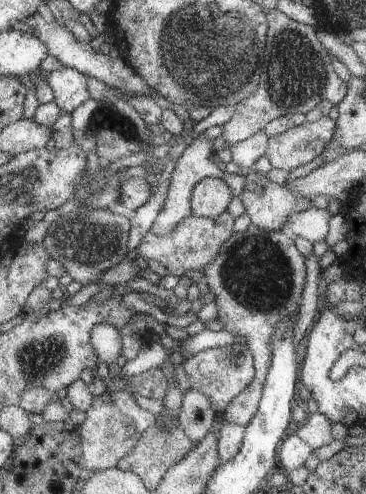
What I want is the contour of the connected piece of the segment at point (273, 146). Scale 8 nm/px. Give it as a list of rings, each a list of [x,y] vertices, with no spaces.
[[[323,116],[315,122],[306,121],[291,127],[276,137],[270,137],[265,155],[273,168],[291,172],[310,163],[324,151],[336,126],[336,120]]]

